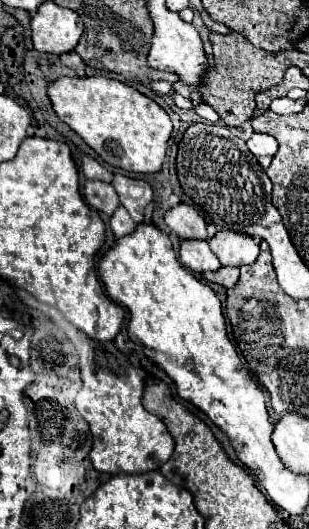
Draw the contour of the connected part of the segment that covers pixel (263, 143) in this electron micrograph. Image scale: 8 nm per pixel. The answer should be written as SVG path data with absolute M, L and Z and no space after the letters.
M254 133L248 141L248 149L254 157L262 157L262 155L268 155L268 157L274 157L276 151L278 151L278 143L272 135L268 133Z

